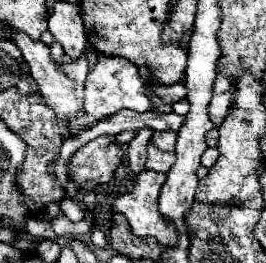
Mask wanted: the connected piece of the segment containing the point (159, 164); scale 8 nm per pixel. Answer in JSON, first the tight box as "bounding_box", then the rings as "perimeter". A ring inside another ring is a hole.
{"bounding_box":[145,143,175,173],"perimeter":[[[149,143],[147,147],[147,161],[145,161],[145,169],[151,171],[159,171],[159,173],[167,173],[171,169],[171,165],[175,163],[175,155],[173,153],[163,153],[157,147],[153,147]]]}

